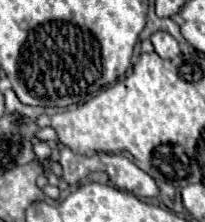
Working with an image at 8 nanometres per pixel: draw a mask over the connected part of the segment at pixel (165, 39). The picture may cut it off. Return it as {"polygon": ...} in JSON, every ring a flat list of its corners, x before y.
{"polygon":[[154,32,150,36,150,42,152,42,156,54,162,58,176,58,180,54,180,46,178,46,176,38,170,36,168,32]]}

